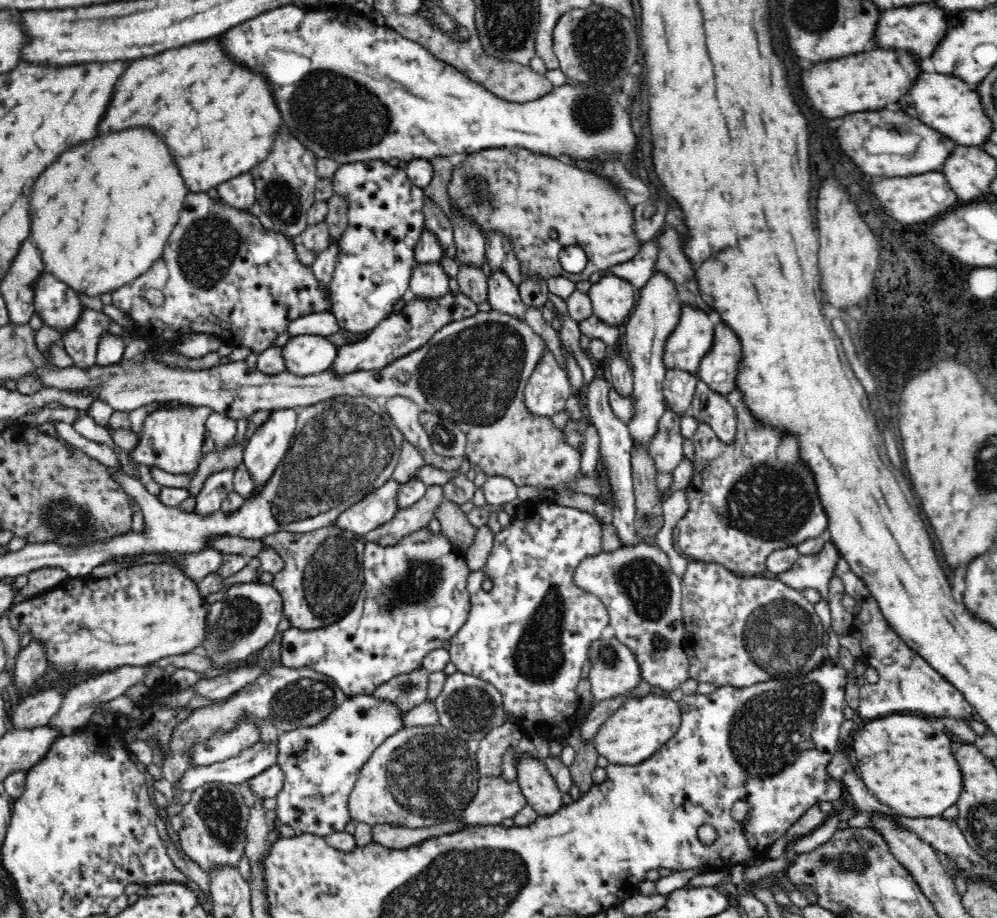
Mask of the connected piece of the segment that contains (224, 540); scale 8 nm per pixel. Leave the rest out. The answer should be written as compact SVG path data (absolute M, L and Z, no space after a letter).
M216 534L214 538L210 538L206 542L206 547L228 553L232 555L242 555L243 557L257 557L262 551L272 549L277 552L277 548L273 548L271 544L266 544L262 540L252 540L248 538L240 538L238 536L230 536L229 534Z

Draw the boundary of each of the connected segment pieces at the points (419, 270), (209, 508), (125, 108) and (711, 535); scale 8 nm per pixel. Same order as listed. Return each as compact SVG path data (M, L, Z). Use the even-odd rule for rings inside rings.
M424 264L414 266L411 274L410 290L414 293L414 299L440 300L449 294L449 276L444 273L440 264Z
M234 469L223 470L207 478L199 493L194 496L195 508L192 514L208 518L221 510L222 501L233 491L233 472Z
M219 38L130 62L122 80L114 86L114 96L108 104L106 116L98 126L100 136L106 136L106 132L122 132L126 128L152 126L154 132L168 144L190 192L207 193L210 188L216 189L219 184L248 173L268 156L276 130L283 124L264 76L252 74L234 60L228 60L218 44Z
M734 389L726 396L737 411L737 433L732 444L724 444L712 427L700 423L694 436L692 478L685 488L688 510L677 522L678 548L694 561L718 563L736 576L754 576L766 570L767 557L774 550L797 547L804 540L826 531L828 517L822 509L814 477L798 457L798 439L780 435L778 429L762 427L746 409L743 395Z

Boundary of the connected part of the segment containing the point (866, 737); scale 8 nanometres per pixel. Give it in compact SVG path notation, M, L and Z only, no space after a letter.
M900 713L865 720L849 743L854 767L860 769L864 785L896 815L940 817L946 808L957 804L962 792L962 772L954 760L950 738L932 728L930 722Z

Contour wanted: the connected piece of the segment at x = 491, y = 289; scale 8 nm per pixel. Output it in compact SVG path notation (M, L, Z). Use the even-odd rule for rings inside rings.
M496 272L488 278L487 290L487 302L491 310L525 322L527 307L521 300L519 288L505 276L504 272Z

